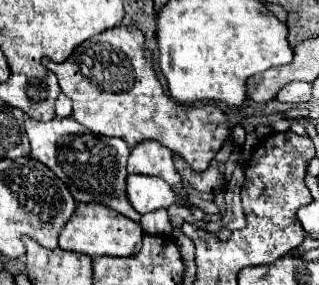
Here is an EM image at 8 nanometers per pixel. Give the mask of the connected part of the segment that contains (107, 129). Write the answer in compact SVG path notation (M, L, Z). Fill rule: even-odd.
M116 25L104 31L98 41L94 47L90 43L80 45L64 63L46 63L58 77L62 93L72 99L72 117L78 123L98 135L120 137L130 147L148 139L160 141L170 151L180 153L194 171L204 171L229 137L243 147L245 129L240 125L230 128L226 115L218 107L184 107L162 91L138 27Z

